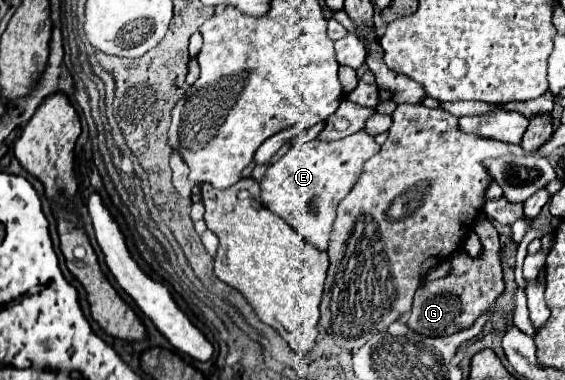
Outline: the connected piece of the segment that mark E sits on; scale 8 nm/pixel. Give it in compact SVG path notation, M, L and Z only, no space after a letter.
M365 129L337 141L313 139L309 143L297 143L287 155L273 163L261 179L263 203L267 209L293 225L307 243L327 249L329 231L335 221L335 207L351 191L363 163L377 151L379 145Z

